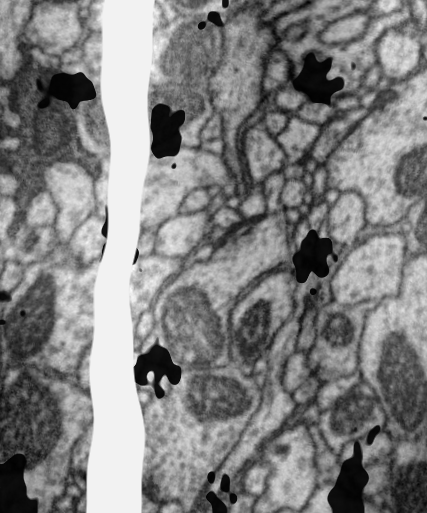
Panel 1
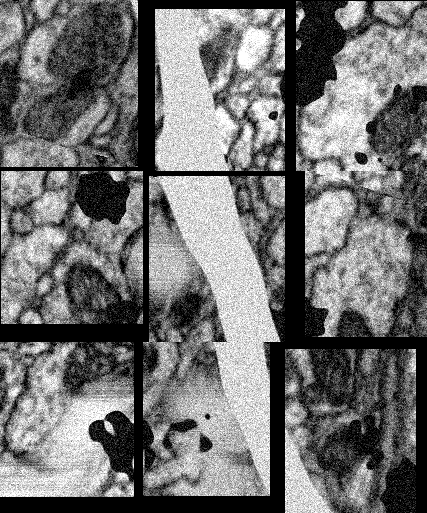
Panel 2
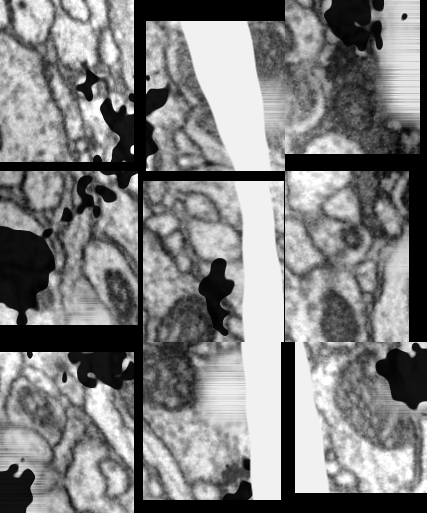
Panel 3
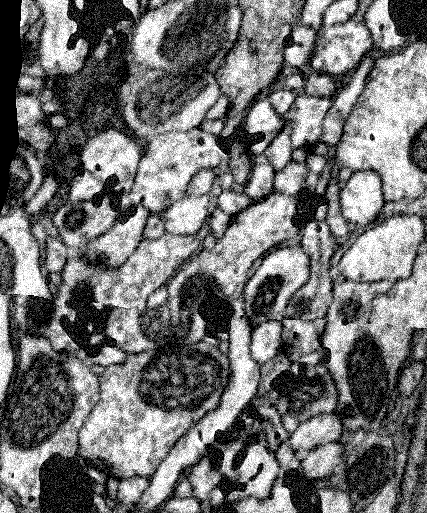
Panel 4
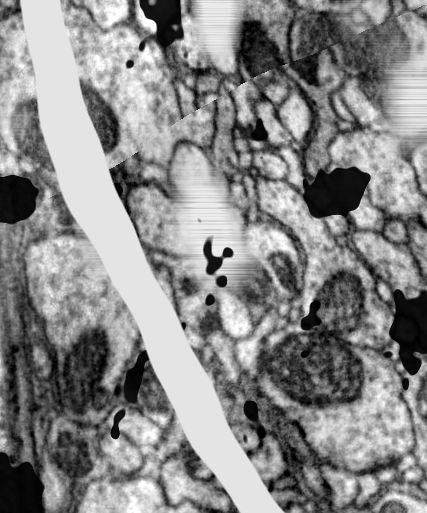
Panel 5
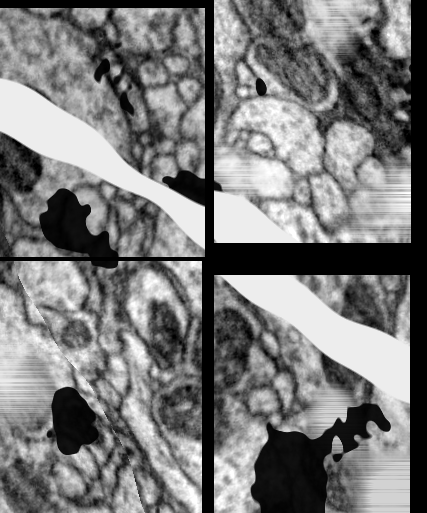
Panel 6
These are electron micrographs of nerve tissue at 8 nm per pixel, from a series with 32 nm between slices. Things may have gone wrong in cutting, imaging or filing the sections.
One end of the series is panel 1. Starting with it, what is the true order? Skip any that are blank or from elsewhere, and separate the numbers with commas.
1, 6, 3, 4, 2, 5

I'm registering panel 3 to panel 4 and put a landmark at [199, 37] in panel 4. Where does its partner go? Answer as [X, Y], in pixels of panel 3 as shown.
[265, 67]

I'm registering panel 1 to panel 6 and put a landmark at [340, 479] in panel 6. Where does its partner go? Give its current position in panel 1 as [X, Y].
[20, 438]

